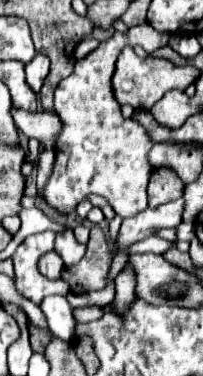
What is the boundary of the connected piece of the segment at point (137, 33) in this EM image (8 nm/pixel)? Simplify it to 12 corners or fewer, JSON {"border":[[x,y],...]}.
{"border":[[114,32],[58,84],[62,130],[44,200],[70,214],[100,194],[146,210],[154,142],[122,116],[116,58],[168,34]]}

